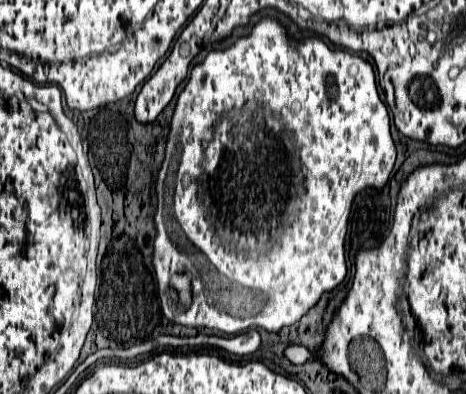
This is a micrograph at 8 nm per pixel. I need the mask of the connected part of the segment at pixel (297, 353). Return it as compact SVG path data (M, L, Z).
M289 345L285 351L283 351L283 355L291 361L291 363L305 363L311 355L307 353L307 349L305 347L293 347L293 345Z

